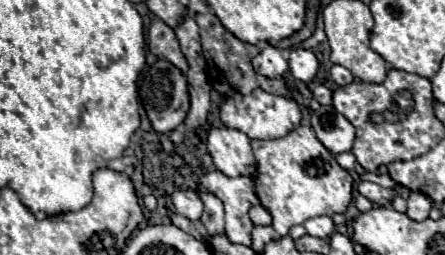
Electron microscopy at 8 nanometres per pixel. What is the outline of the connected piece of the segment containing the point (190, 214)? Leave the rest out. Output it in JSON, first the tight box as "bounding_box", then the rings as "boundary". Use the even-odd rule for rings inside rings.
{"bounding_box":[170,189,202,221],"boundary":[[[192,189],[174,191],[170,197],[172,197],[172,205],[174,205],[176,213],[188,217],[190,221],[198,221],[200,219],[200,215],[202,215],[202,201],[196,195],[196,191],[192,191]]]}

